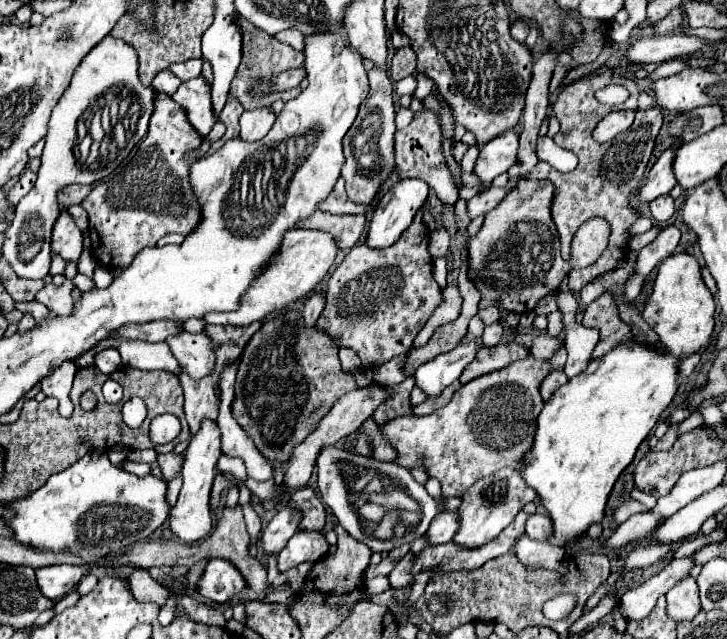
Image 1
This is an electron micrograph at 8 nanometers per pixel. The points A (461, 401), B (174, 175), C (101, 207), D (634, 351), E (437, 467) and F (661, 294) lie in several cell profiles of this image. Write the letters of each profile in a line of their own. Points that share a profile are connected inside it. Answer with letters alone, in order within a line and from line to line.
A E
B C
D
F

